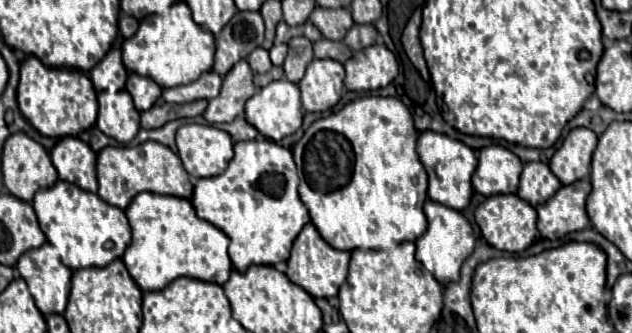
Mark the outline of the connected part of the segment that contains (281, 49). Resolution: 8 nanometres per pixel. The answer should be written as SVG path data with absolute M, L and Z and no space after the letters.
M275 44L275 46L269 50L269 54L271 54L271 62L273 62L275 66L283 66L283 60L285 60L285 56L287 56L287 44Z

